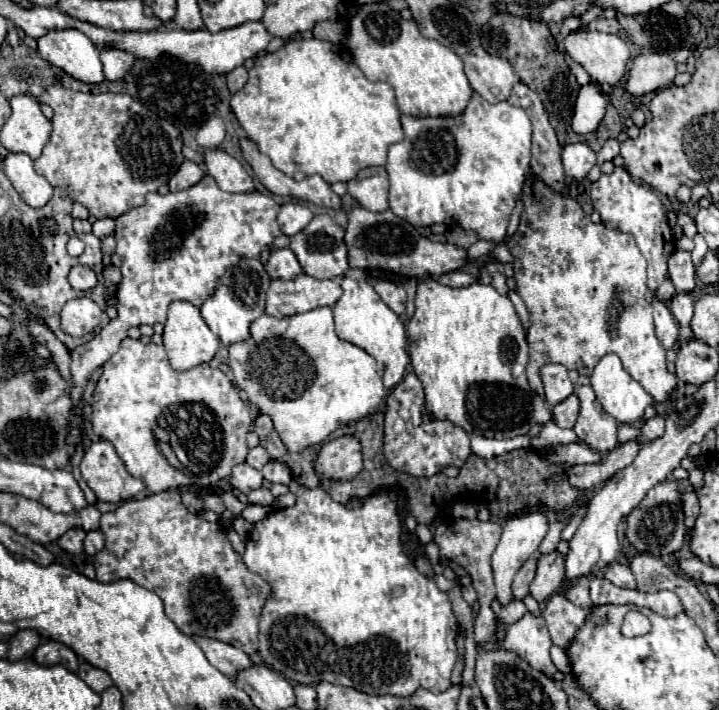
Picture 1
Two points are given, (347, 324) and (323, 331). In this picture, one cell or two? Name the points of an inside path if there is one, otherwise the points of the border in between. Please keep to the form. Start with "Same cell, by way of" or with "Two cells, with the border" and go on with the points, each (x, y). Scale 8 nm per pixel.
Two cells, with the border (332, 307), (337, 336), (341, 340), (346, 340), (362, 348)

